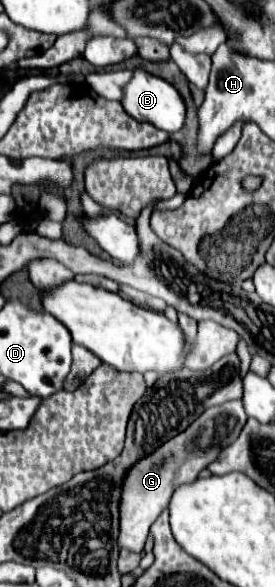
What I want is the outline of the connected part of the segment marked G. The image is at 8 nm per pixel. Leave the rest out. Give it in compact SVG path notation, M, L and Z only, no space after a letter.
M230 401L218 407L210 407L186 431L166 441L162 447L158 447L158 451L152 451L150 455L138 459L138 463L134 463L130 471L126 471L126 479L122 479L124 487L122 505L118 505L120 509L118 545L122 549L142 553L150 525L168 507L174 489L182 483L192 483L200 475L200 471L220 455L220 449L228 447L240 435L244 423L246 413L242 409L242 401Z

